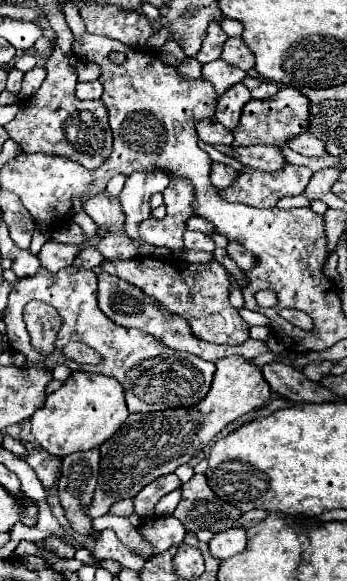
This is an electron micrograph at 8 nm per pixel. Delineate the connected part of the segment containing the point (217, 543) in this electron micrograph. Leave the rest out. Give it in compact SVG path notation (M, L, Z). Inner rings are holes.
M230 528L224 532L218 532L210 540L210 554L218 560L226 560L234 554L240 554L246 548L246 530L244 528Z

